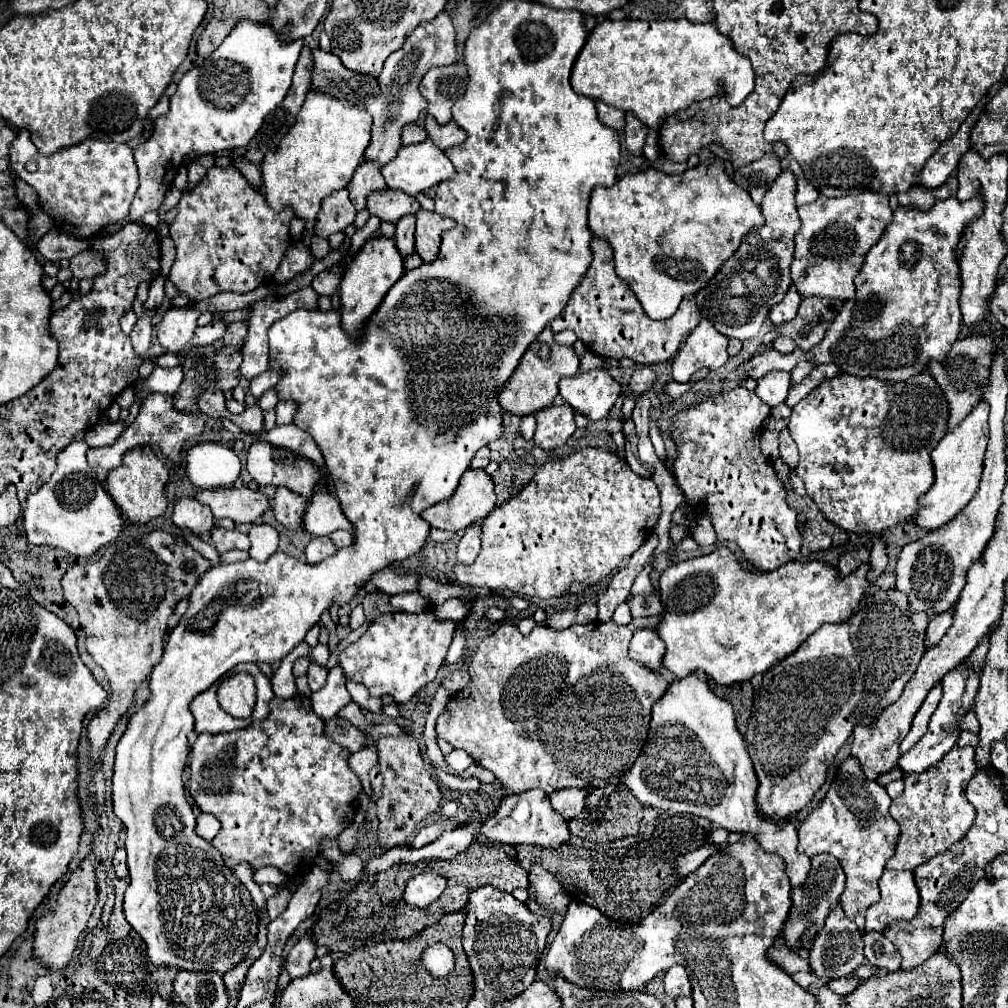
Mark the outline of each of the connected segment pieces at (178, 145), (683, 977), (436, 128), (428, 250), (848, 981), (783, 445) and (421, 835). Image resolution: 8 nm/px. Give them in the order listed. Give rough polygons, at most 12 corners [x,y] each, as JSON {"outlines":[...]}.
{"outlines":[[[240,19],[134,151],[138,223],[172,167],[246,147],[304,39]],[[682,965],[668,969],[664,987],[672,999],[692,995],[690,975]],[[432,115],[424,119],[428,139],[446,149],[460,145],[466,133],[454,123],[438,125]],[[422,209],[416,213],[416,253],[438,255],[440,235],[454,221]],[[858,977],[830,981],[834,993],[850,995],[860,985]],[[782,429],[780,457],[794,469],[798,461],[798,449],[788,429]],[[432,823],[422,827],[412,845],[420,849],[460,823]]]}

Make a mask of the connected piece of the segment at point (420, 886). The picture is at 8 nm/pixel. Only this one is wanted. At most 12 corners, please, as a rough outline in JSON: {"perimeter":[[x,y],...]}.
{"perimeter":[[422,873],[408,881],[404,903],[428,907],[446,887],[444,877]]}

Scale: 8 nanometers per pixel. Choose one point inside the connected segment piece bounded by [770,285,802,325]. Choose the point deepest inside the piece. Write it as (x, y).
(785, 310)

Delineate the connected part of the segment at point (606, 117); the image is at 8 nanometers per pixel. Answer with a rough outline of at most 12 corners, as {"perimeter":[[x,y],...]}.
{"perimeter":[[596,101],[598,119],[616,131],[624,129],[624,111]]}

